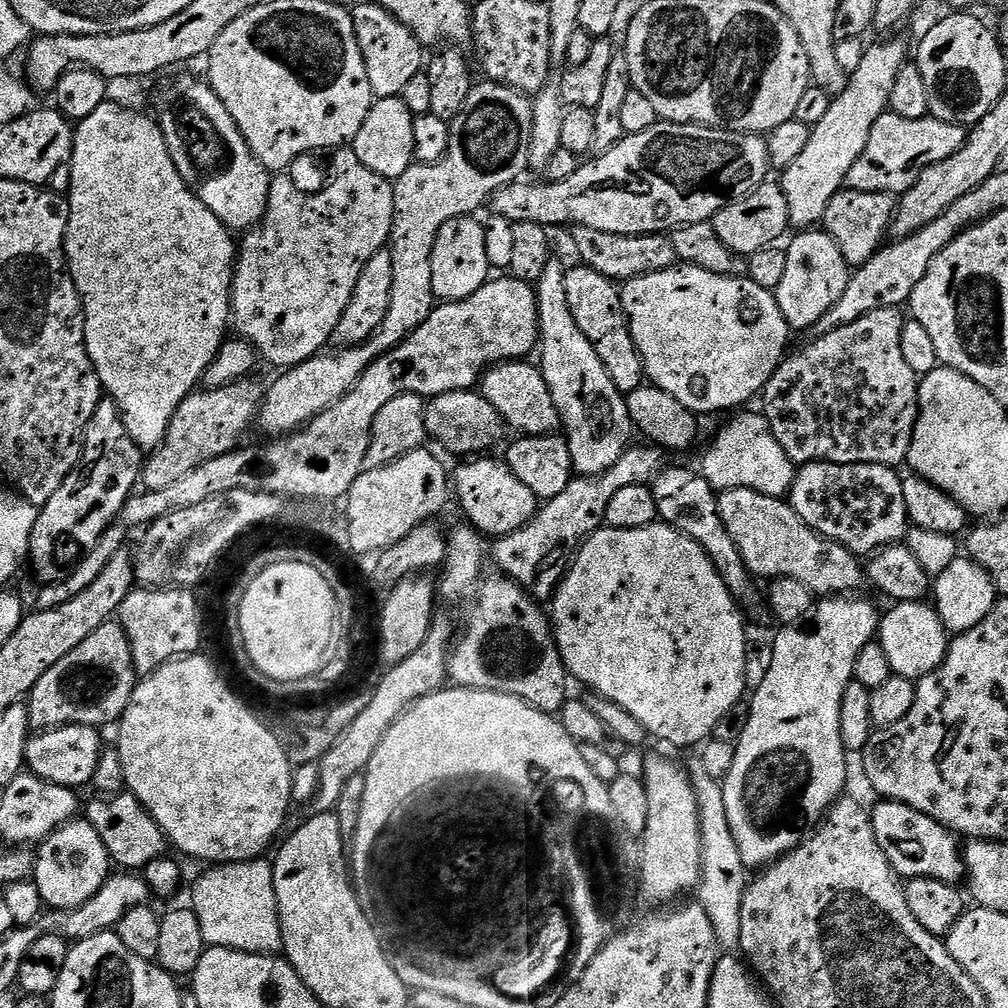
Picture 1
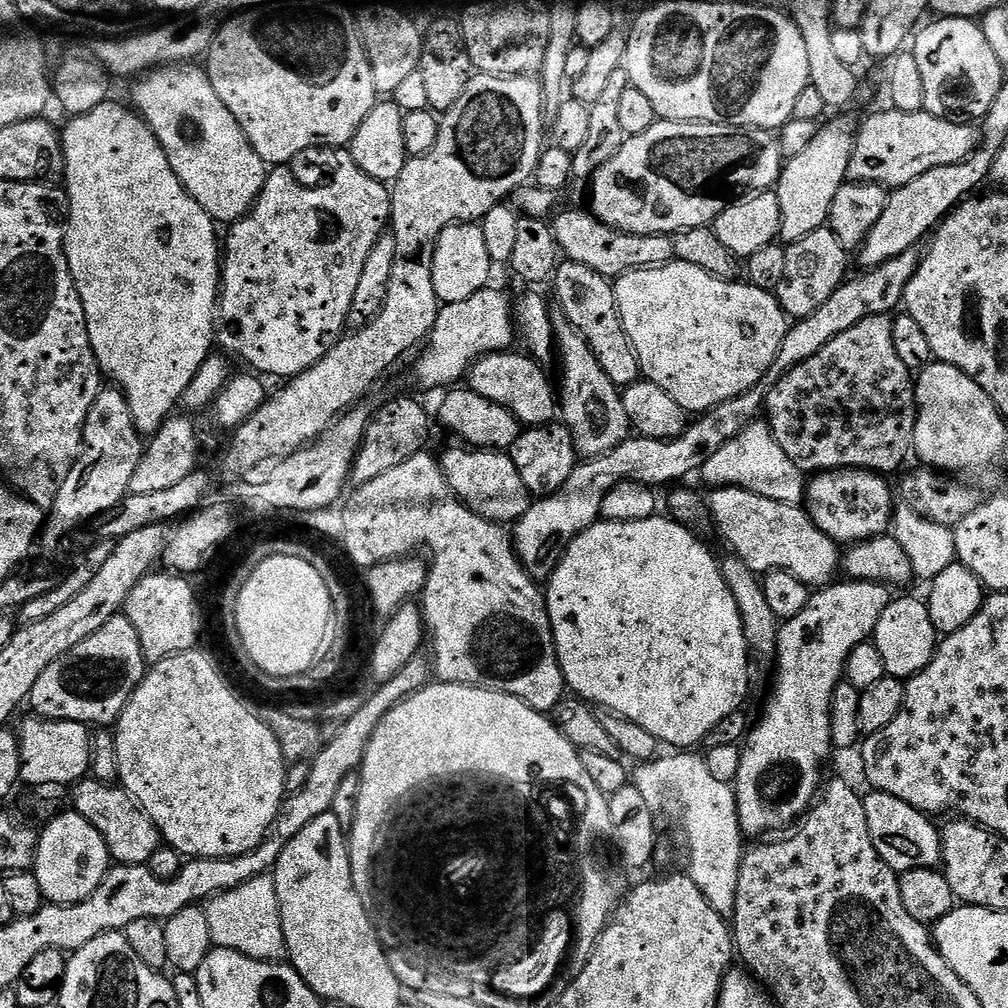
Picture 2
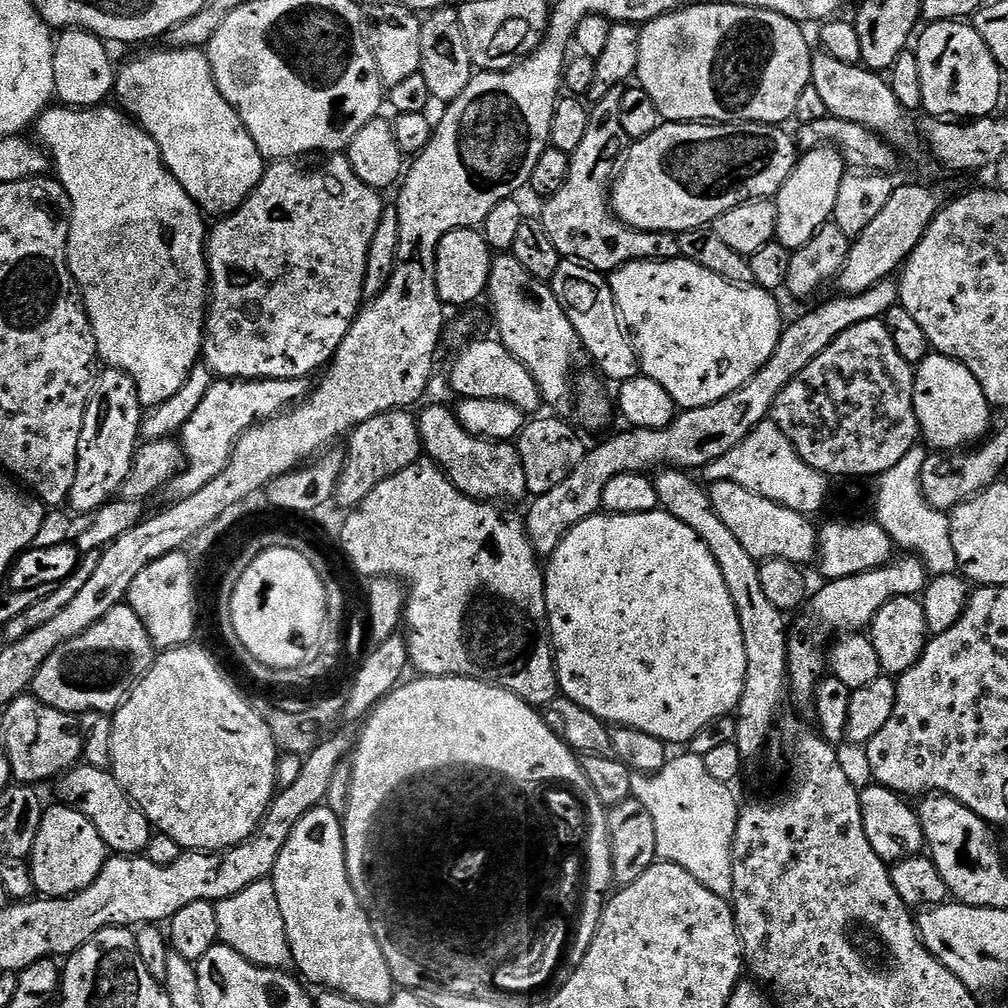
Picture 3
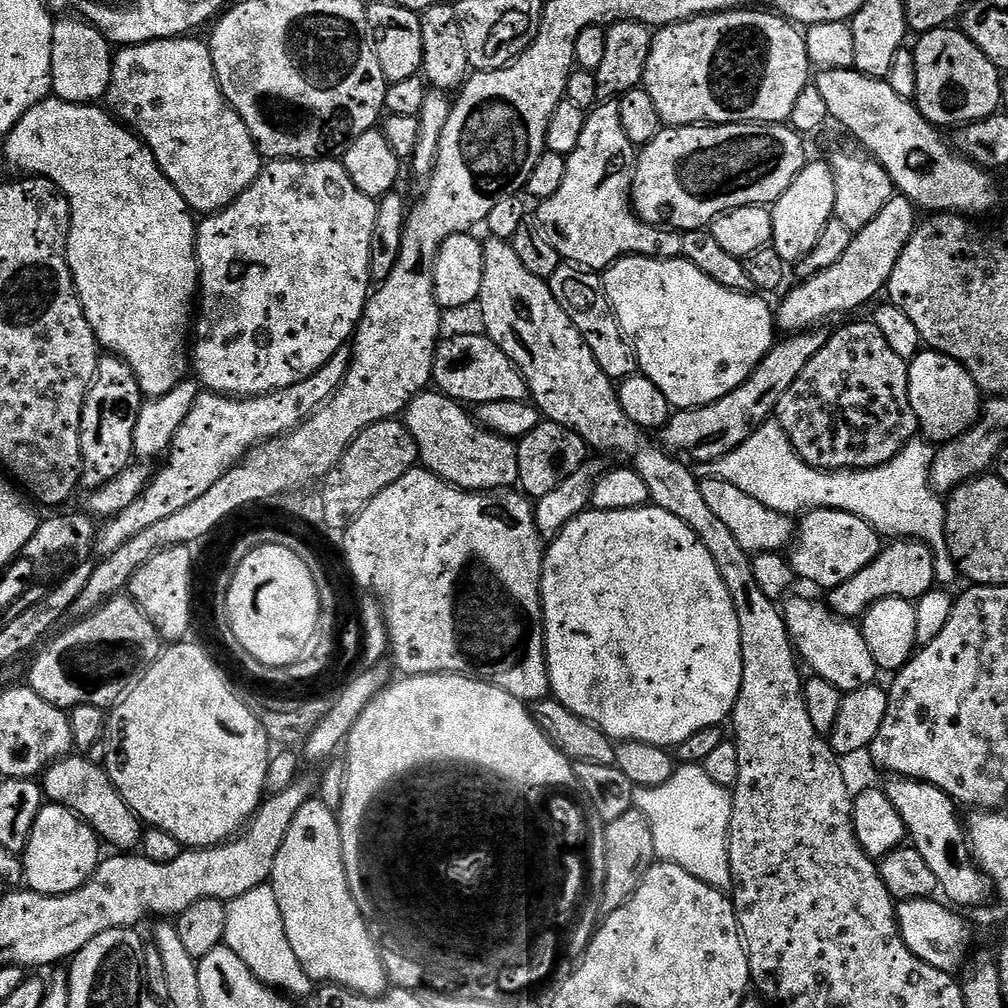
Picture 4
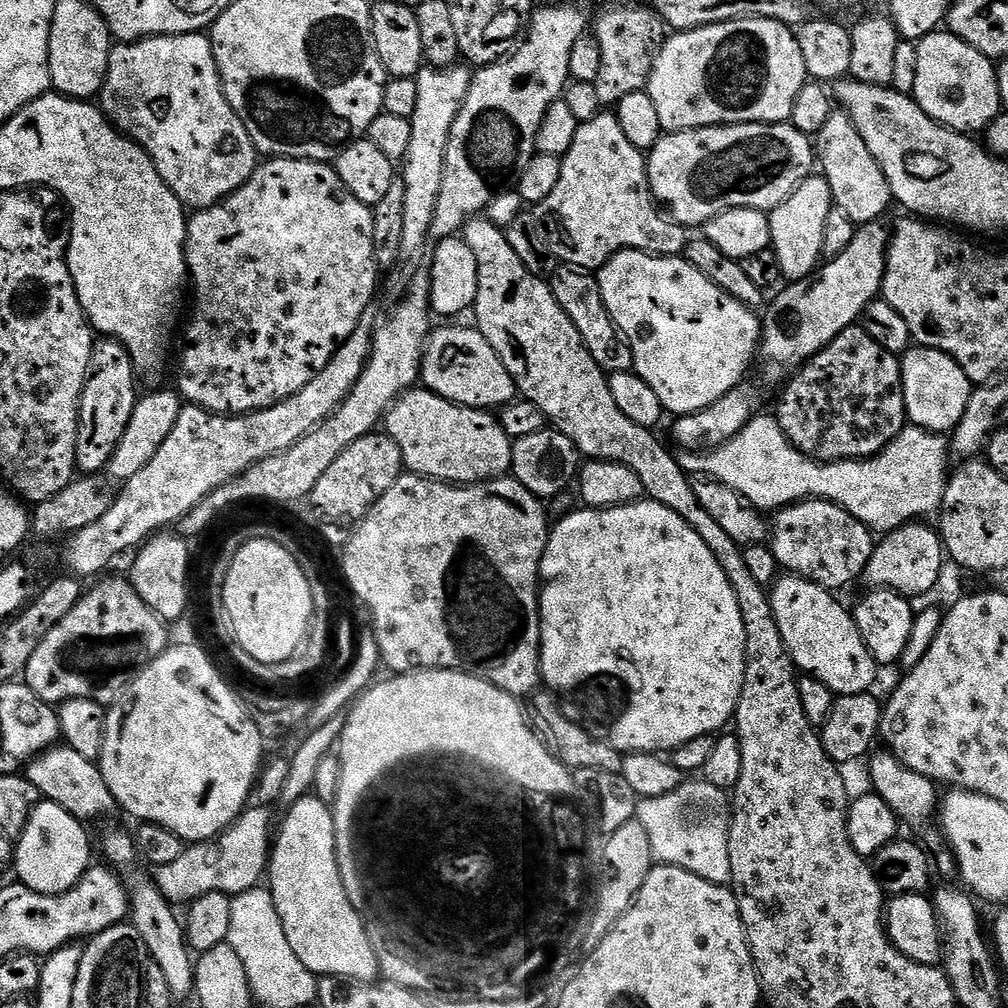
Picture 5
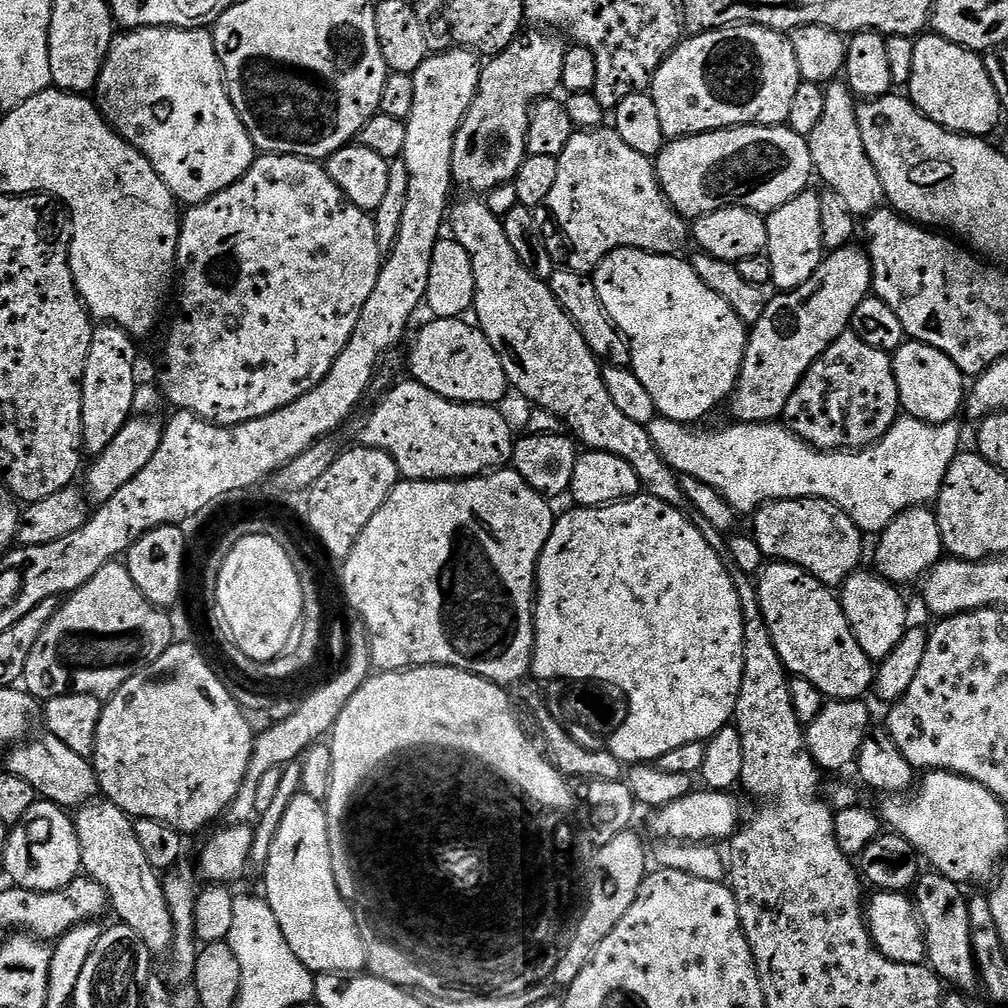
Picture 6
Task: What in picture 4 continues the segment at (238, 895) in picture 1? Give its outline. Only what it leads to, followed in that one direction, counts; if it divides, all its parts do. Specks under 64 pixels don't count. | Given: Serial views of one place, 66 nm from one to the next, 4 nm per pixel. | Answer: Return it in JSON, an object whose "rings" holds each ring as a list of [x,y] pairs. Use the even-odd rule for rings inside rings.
{"rings":[[[271,883],[258,886],[242,898],[227,901],[226,934],[223,947],[234,950],[242,962],[258,979],[289,997],[311,997],[314,992],[314,981],[302,970],[302,962],[294,955],[290,946],[290,938],[286,938],[286,926],[282,922],[282,910],[278,910],[278,898],[274,894]]]}

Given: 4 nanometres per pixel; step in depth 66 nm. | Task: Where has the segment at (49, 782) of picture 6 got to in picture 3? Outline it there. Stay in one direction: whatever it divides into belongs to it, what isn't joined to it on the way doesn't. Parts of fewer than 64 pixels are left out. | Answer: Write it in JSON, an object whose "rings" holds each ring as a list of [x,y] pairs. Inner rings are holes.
{"rings":[[[87,762],[71,768],[55,781],[55,799],[59,803],[67,804],[69,808],[78,810],[82,818],[90,818],[94,830],[102,834],[102,842],[109,853],[118,856],[139,856],[147,853],[148,843],[152,841],[154,829],[151,822],[142,814],[142,810],[122,790],[122,786],[107,767],[95,768]]]}

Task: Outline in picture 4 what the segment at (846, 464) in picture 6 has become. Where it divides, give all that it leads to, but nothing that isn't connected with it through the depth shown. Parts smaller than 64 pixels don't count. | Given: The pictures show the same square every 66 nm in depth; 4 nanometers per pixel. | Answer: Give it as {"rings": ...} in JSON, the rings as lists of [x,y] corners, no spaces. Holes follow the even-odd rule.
{"rings":[[[769,422],[760,425],[754,434],[750,434],[750,438],[746,438],[746,442],[742,442],[742,446],[738,446],[730,454],[723,456],[721,460],[715,461],[716,472],[714,472],[714,476],[715,479],[725,480],[738,486],[738,490],[742,490],[750,498],[762,502],[762,506],[766,506],[770,510],[778,510],[784,516],[796,518],[814,508],[842,510],[865,520],[875,532],[880,533],[881,537],[892,540],[917,540],[932,551],[936,567],[936,584],[952,586],[948,584],[958,580],[958,569],[946,542],[945,501],[937,496],[935,490],[930,486],[933,451],[931,443],[920,438],[913,438],[908,441],[908,445],[896,457],[877,468],[822,472],[818,468],[810,467],[807,462],[797,456],[788,437],[780,429],[779,423]]]}

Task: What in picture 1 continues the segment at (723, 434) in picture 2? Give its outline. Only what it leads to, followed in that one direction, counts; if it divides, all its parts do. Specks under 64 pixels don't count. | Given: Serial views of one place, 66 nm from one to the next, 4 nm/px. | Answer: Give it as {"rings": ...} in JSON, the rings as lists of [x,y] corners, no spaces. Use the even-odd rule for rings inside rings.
{"rings":[[[630,446],[606,470],[601,476],[577,475],[558,494],[558,498],[550,498],[543,501],[542,506],[537,507],[534,518],[522,526],[522,530],[514,530],[514,534],[506,534],[491,545],[490,556],[496,559],[496,564],[503,575],[521,584],[533,598],[540,602],[551,601],[560,587],[561,580],[568,573],[569,567],[580,550],[581,544],[592,533],[604,524],[606,506],[610,506],[610,498],[623,490],[625,486],[635,484],[648,484],[653,478],[660,475],[665,467],[661,449],[656,446],[644,446],[648,448],[636,448]]]}

